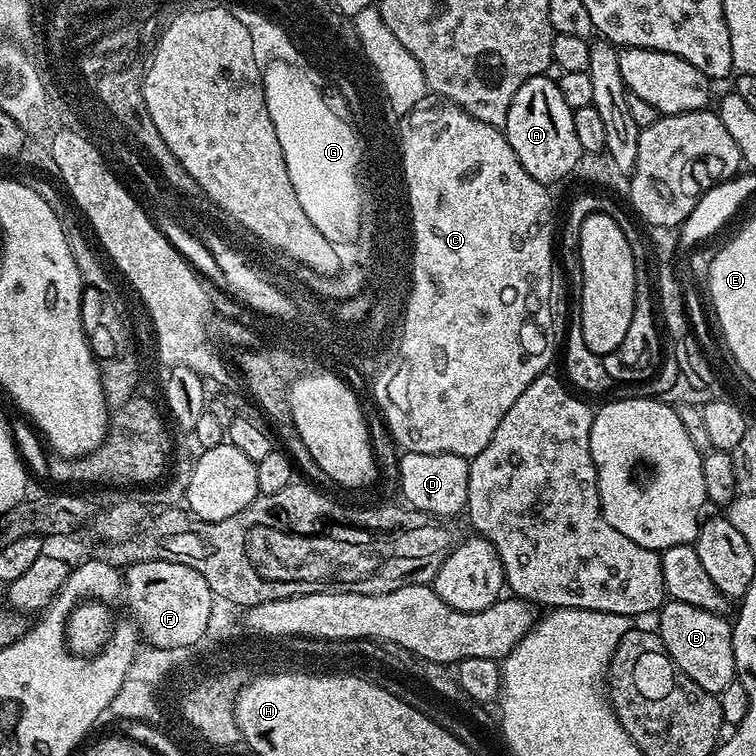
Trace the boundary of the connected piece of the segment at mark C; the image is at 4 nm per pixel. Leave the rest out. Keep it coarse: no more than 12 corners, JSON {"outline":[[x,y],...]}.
{"outline":[[432,94],[416,220],[404,452],[486,450],[558,352],[552,196]]}

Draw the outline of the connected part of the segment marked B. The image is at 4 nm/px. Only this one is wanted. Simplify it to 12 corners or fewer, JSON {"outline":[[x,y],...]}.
{"outline":[[669,599],[660,641],[702,690],[736,680],[732,624]]}

